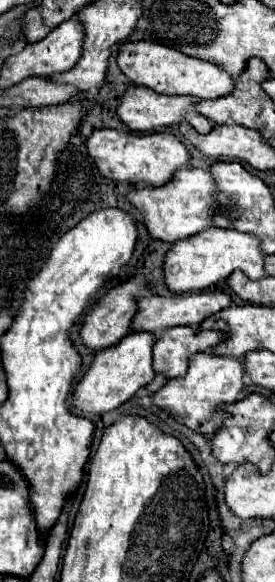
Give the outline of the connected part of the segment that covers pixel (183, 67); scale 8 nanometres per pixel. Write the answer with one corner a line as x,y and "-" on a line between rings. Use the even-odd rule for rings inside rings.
126,42
118,50
116,58
120,70
128,80
138,86
152,88
158,94
188,94
194,98
220,98
230,94
234,88
234,80
228,72
218,68
216,64
204,62
200,58
190,58
174,48
156,44
156,42

